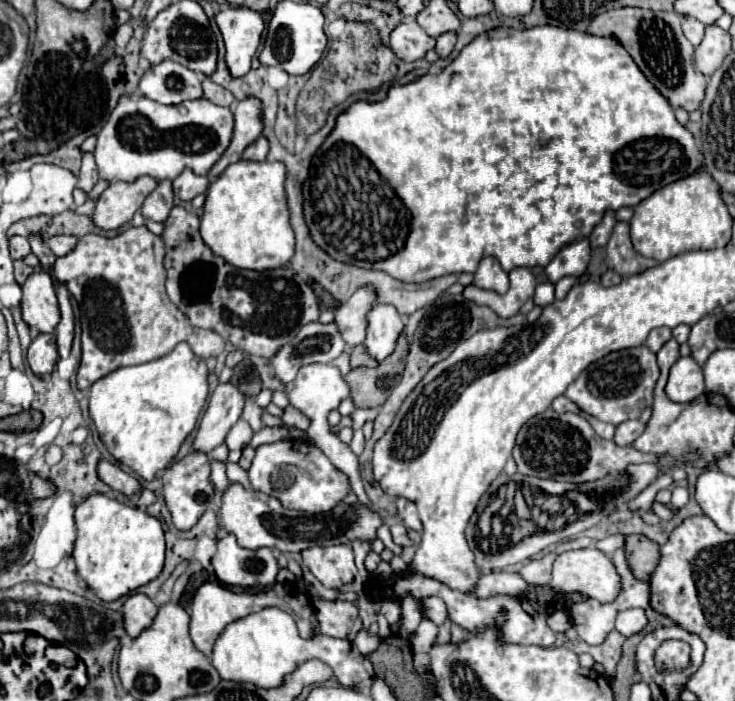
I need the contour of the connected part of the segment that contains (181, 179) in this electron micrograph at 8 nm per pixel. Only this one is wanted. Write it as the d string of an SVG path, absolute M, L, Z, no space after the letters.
M183 170L175 180L173 180L173 192L181 200L193 200L195 196L203 194L209 186L207 176L197 176L193 170Z

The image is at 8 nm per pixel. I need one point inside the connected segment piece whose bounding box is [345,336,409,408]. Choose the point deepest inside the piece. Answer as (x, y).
(370, 387)

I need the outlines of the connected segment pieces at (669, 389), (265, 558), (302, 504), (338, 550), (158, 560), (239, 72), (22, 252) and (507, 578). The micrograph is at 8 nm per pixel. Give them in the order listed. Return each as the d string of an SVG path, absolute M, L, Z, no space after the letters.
M691 356L679 358L669 372L665 392L673 402L691 402L701 396L705 392L701 366Z
M233 534L217 542L217 554L211 560L219 582L227 586L265 586L275 584L279 566L271 548L247 550L237 544Z
M281 440L259 446L249 470L249 480L253 490L275 496L283 506L309 514L335 508L351 488L349 478L339 468L335 468L317 446L307 442L303 444L301 440Z
M313 546L301 552L305 568L325 586L341 588L357 572L351 546Z
M93 494L85 498L75 508L75 526L77 526L77 540L73 548L73 560L77 562L77 574L87 582L87 586L105 602L117 600L135 588L155 580L161 574L163 558L165 558L165 538L161 522L147 514L145 510L127 506L117 502L115 498L109 498L105 494Z
M223 8L217 16L217 26L227 46L227 66L231 76L245 76L257 52L261 32L265 28L263 14L251 8Z
M11 236L9 238L9 252L13 260L23 260L27 254L31 254L29 240L25 236Z
M499 572L499 574L485 574L485 586L475 586L475 590L471 592L477 598L489 598L495 594L515 594L521 596L527 590L527 582L523 582L523 578L513 572Z

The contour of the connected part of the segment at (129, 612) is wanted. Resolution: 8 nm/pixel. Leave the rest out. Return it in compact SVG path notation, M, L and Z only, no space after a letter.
M133 594L123 604L123 616L125 616L125 630L131 638L137 638L143 630L147 630L153 624L153 618L157 614L157 606L153 600L145 594Z

